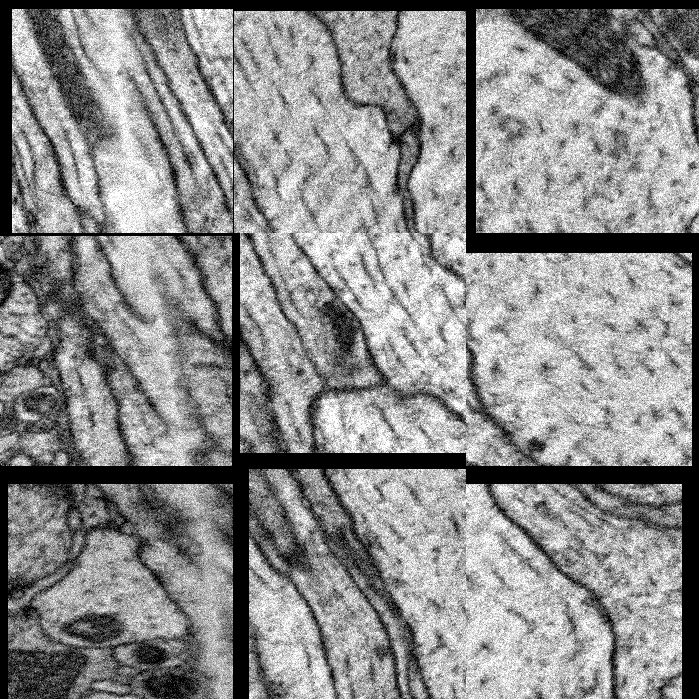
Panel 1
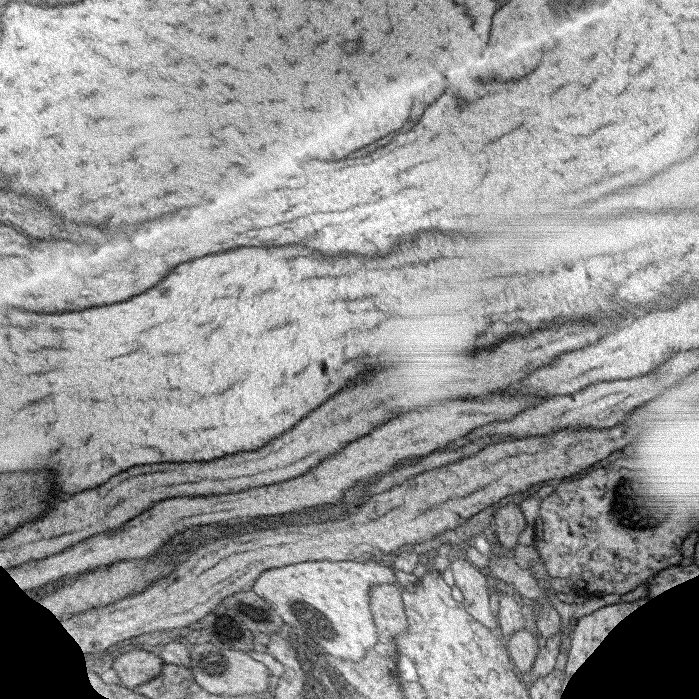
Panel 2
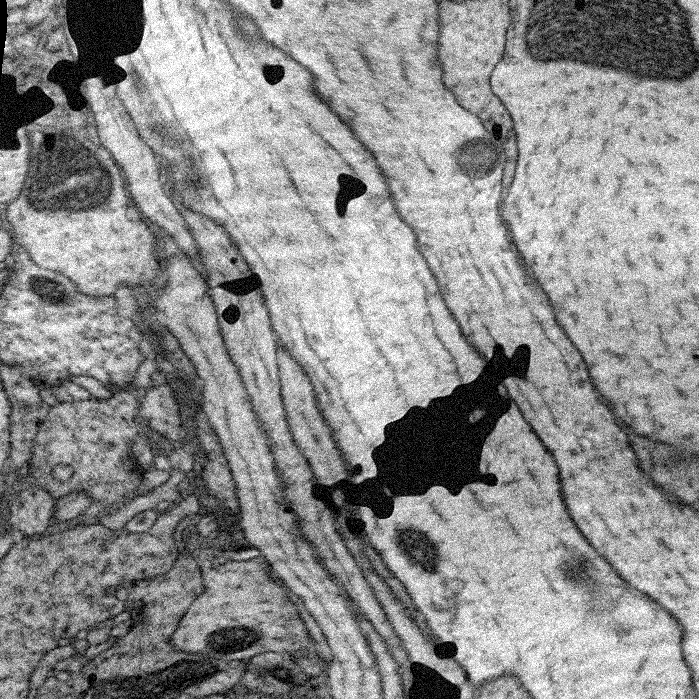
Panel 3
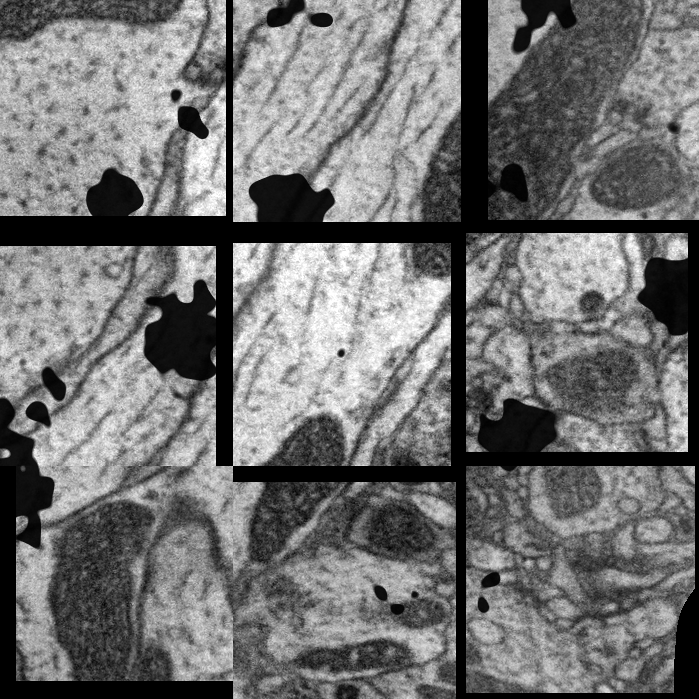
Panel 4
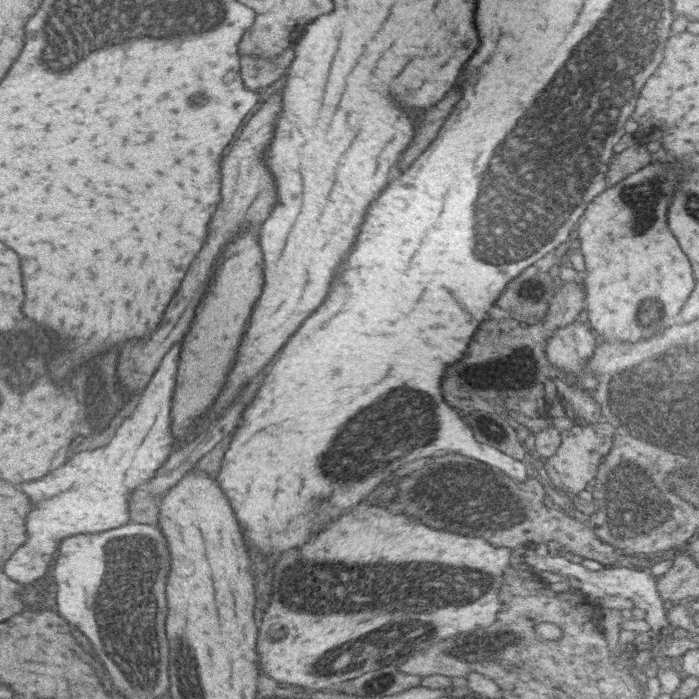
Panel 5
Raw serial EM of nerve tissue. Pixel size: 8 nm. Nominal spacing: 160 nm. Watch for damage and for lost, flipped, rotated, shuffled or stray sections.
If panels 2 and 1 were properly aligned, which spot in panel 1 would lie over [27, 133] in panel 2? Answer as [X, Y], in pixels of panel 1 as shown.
[682, 434]

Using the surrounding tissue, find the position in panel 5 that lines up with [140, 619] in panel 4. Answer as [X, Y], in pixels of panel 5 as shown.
[177, 652]

